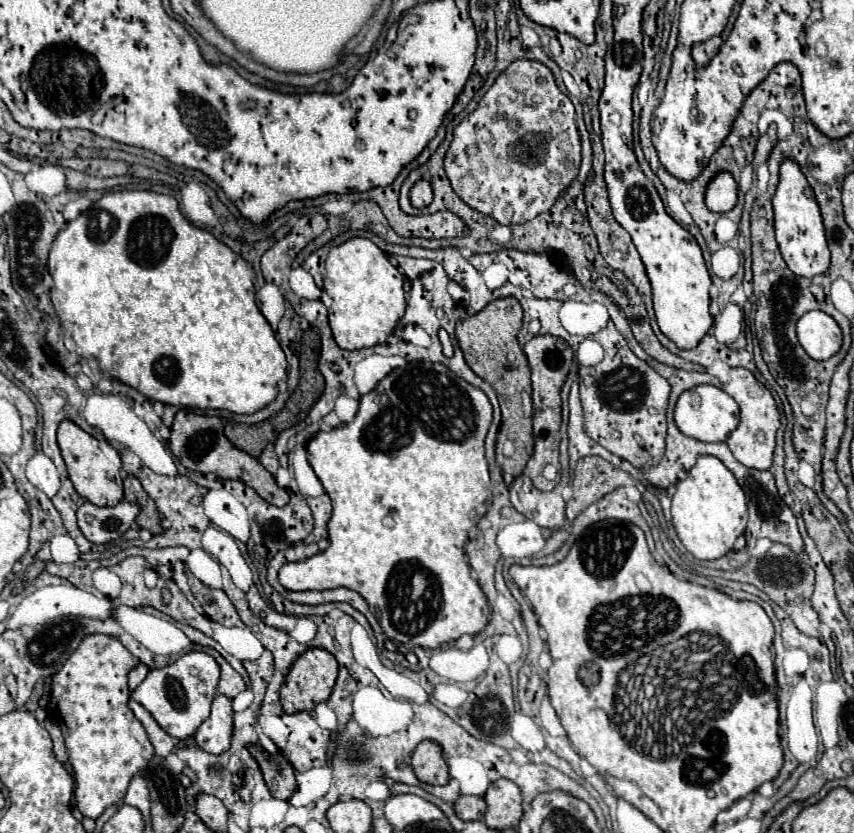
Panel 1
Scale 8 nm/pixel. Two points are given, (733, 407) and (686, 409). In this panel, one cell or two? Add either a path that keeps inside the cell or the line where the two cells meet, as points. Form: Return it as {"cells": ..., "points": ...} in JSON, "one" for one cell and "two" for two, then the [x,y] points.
{"cells":"one","points":[[711,400],[696,414]]}

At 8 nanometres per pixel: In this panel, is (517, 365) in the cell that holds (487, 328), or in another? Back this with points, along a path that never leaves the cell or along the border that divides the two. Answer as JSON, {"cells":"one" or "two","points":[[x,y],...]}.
{"cells":"one","points":[[506,364]]}

